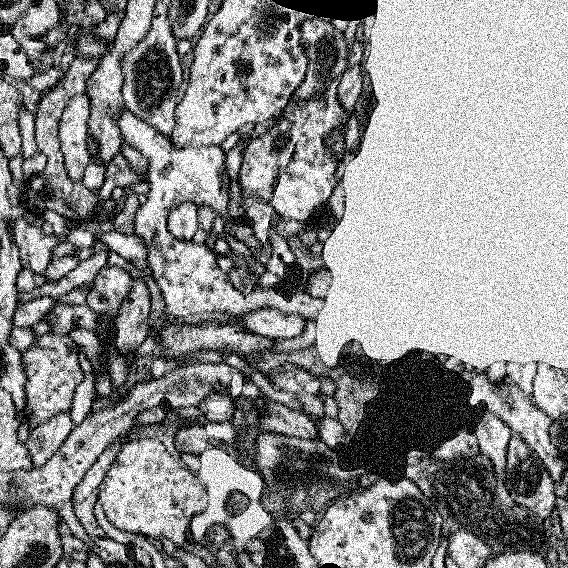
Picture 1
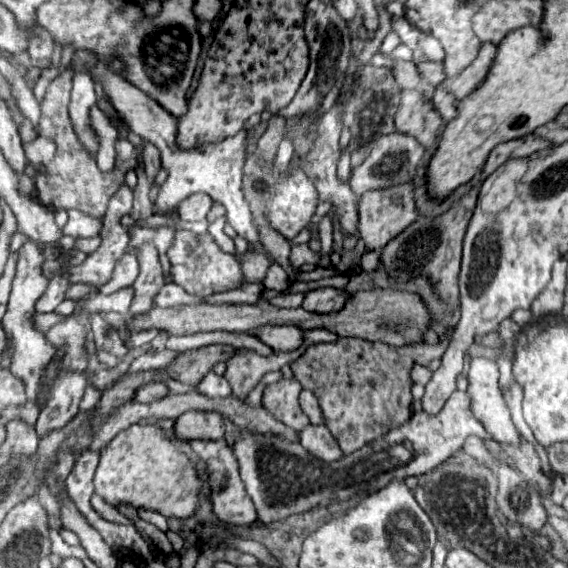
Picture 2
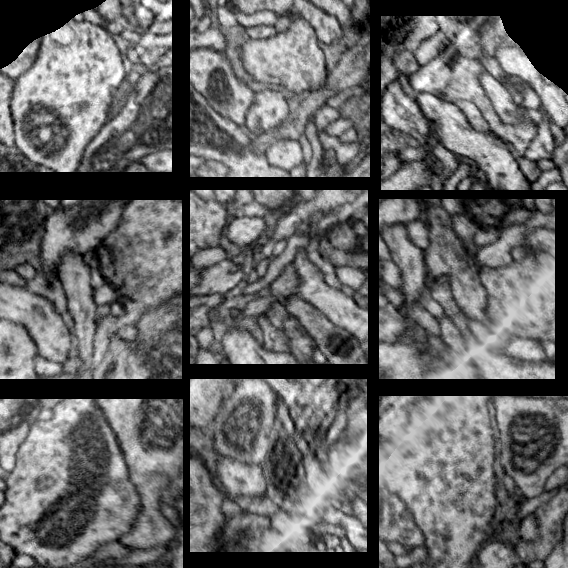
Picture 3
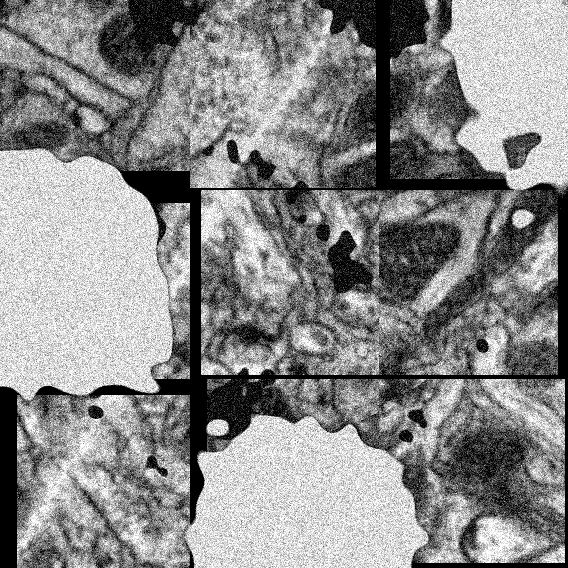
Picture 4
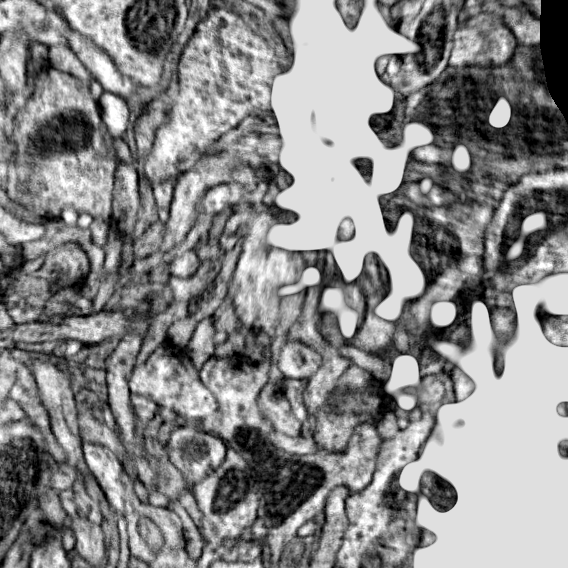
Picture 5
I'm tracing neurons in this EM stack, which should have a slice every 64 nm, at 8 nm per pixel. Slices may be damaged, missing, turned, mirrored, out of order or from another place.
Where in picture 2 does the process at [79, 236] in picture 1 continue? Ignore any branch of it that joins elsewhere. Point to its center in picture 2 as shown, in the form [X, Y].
[79, 224]

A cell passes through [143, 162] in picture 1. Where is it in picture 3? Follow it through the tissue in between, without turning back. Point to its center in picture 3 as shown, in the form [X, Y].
[452, 339]

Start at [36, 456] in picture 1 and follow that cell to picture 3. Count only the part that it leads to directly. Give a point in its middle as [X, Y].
[400, 113]

